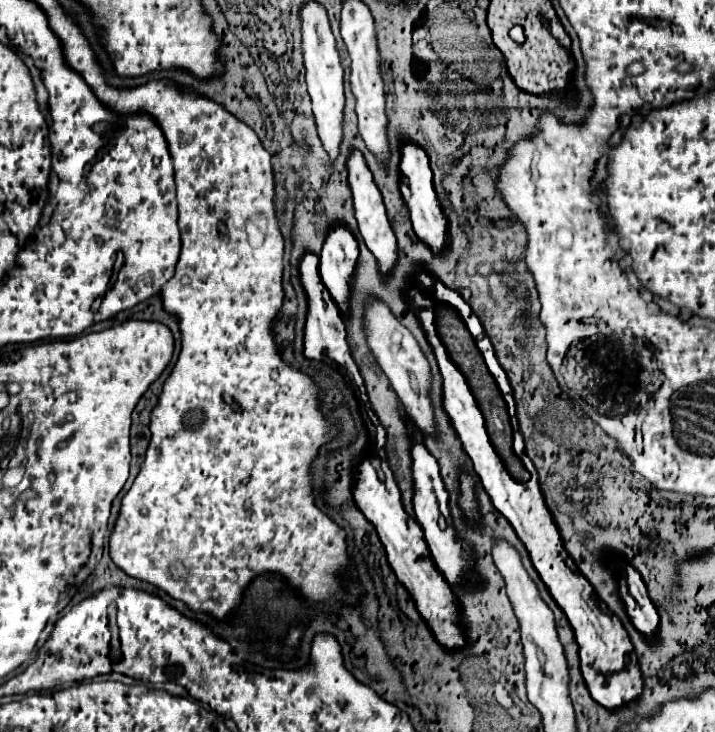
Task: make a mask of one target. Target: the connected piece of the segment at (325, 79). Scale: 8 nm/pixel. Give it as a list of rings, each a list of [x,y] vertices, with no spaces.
[[[307,1],[301,9],[301,25],[303,25],[303,53],[305,53],[305,69],[307,69],[307,87],[313,101],[313,115],[319,139],[333,163],[339,155],[339,145],[343,141],[343,107],[345,107],[345,91],[343,91],[343,65],[339,51],[335,47],[335,37],[329,27],[329,19],[325,9],[317,5],[317,1]]]

